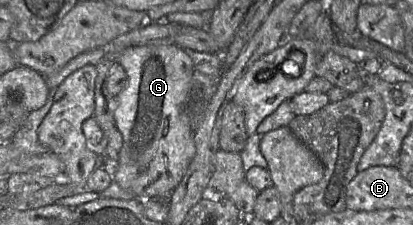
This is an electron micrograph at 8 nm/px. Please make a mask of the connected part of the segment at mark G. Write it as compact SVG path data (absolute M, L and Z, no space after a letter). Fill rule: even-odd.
M171 44L128 47L121 51L117 62L124 67L128 81L126 87L115 97L113 117L122 136L123 146L112 180L134 198L169 201L195 155L194 131L183 121L182 113L182 105L195 69L193 61L183 48Z

